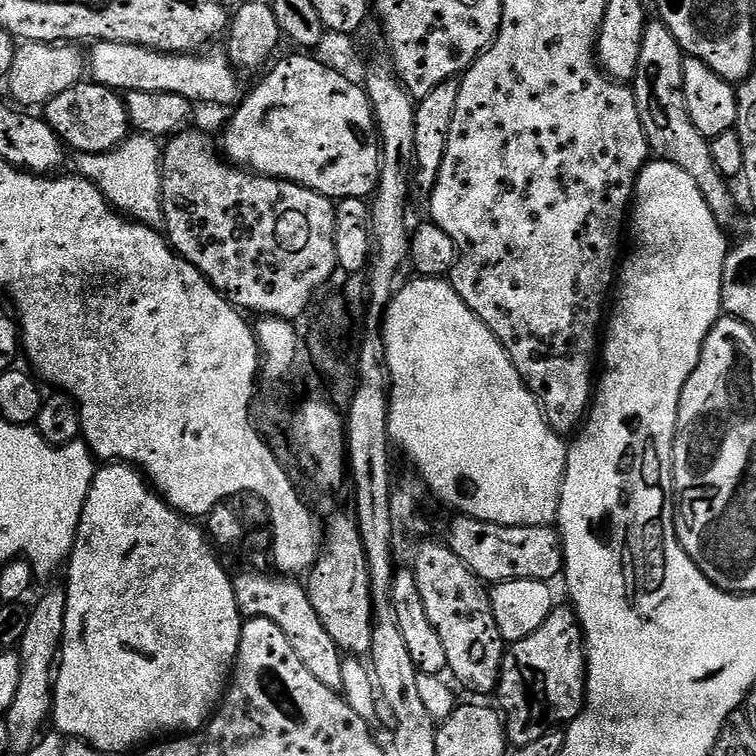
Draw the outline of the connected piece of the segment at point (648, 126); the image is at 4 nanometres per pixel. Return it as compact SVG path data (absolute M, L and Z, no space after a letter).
M659 18L644 25L642 34L642 54L638 58L638 70L634 81L634 91L638 102L638 118L642 118L642 130L648 139L649 149L659 159L674 162L702 190L702 198L706 198L706 206L719 220L721 225L728 226L732 220L732 211L736 208L736 200L728 189L729 181L714 166L714 156L709 137L700 133L698 126L690 122L690 114L686 110L684 83L682 82L682 66L686 57L678 46L674 34Z

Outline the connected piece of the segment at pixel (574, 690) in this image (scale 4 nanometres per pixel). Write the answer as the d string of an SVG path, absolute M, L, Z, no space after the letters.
M553 607L550 618L530 638L522 638L505 651L499 696L508 739L517 748L538 742L547 732L567 726L579 716L586 703L586 653L584 630L571 607Z

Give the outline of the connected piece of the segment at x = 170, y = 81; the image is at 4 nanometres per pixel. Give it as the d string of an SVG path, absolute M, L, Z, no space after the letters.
M102 40L91 45L90 76L93 81L107 88L115 88L121 94L134 90L178 94L189 102L201 100L204 104L239 105L242 99L240 84L236 81L238 72L232 67L223 51L205 51L203 54L173 54L156 52L126 42Z

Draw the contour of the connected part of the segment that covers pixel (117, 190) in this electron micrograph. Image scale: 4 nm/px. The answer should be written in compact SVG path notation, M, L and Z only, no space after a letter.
M132 134L114 150L109 152L82 152L75 158L77 159L75 171L88 179L108 199L109 204L117 212L138 224L163 225L162 148L157 137Z

